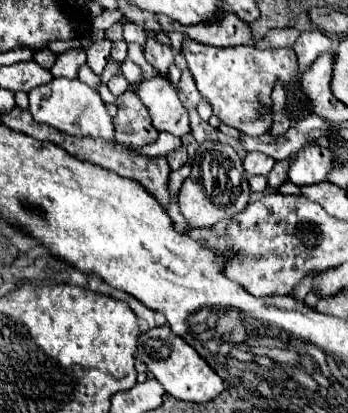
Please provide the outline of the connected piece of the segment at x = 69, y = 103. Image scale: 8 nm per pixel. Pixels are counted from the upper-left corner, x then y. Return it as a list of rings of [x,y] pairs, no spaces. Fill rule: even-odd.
[[[53,78],[49,84],[35,86],[29,92],[29,112],[41,124],[49,124],[57,130],[63,130],[71,136],[89,136],[89,138],[105,138],[113,140],[111,134],[111,116],[99,96],[99,92],[79,78]]]

